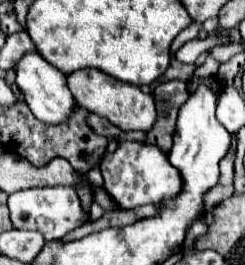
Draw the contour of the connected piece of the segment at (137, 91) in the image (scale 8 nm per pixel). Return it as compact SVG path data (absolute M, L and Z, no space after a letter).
M80 69L66 75L68 89L72 91L76 103L90 113L106 117L110 123L122 131L148 131L156 119L156 107L150 93L144 93L138 85L122 83L98 69Z

